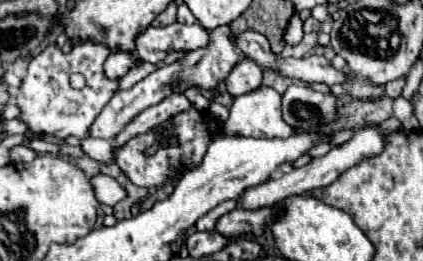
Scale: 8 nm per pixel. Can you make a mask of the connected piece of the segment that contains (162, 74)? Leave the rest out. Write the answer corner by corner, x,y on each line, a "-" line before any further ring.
226,24
222,28
214,28
214,32
208,32
208,36
210,36
210,44
206,44
206,48
196,48
186,58
158,68
156,72
152,72
150,76
146,76
144,80
140,80
136,86
132,86
126,92
118,90
114,94
114,98
106,104
102,114
96,118
96,122
92,124
90,136
112,140
134,116
138,116
138,112
142,112
144,108
148,108
152,104
158,104
162,98
170,96
172,92
184,92
186,86
200,86
206,90
214,90
218,86
218,82
224,82
228,72
240,60
240,54
236,54
234,44
232,44
230,24

